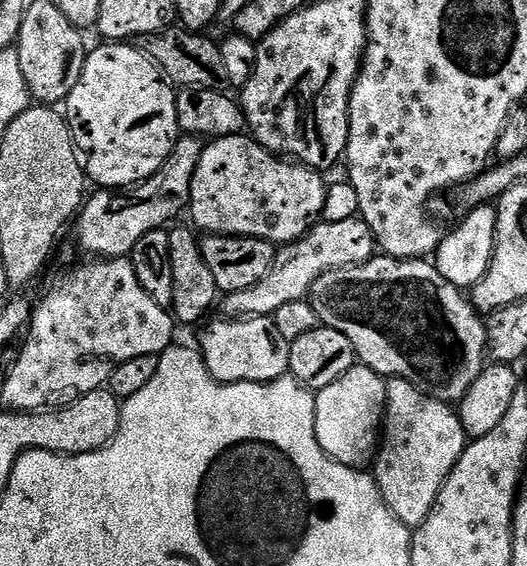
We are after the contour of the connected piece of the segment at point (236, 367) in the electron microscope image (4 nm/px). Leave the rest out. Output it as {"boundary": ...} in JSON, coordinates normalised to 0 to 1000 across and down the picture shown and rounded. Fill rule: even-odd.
{"boundary":[[[465,560],[459,564],[395,565],[385,588],[381,622],[385,640],[402,666],[425,680],[442,677],[503,677],[546,664],[552,643],[552,604],[526,585],[526,571],[514,560]]]}

